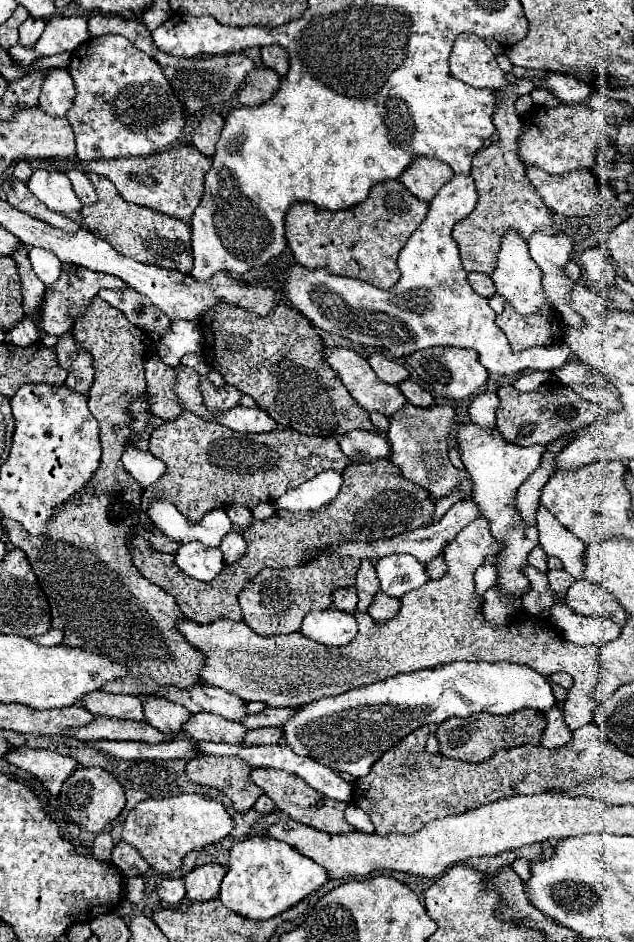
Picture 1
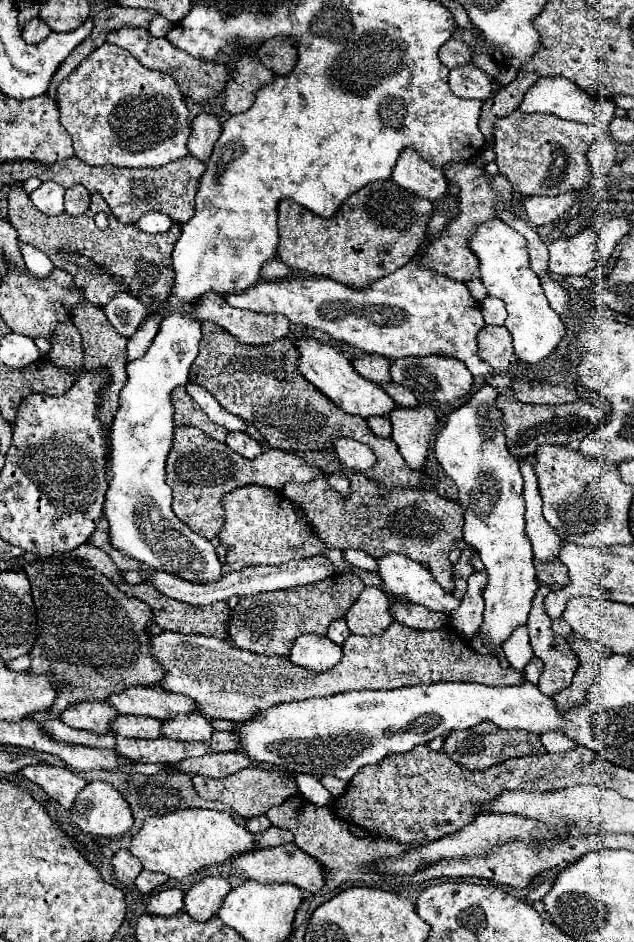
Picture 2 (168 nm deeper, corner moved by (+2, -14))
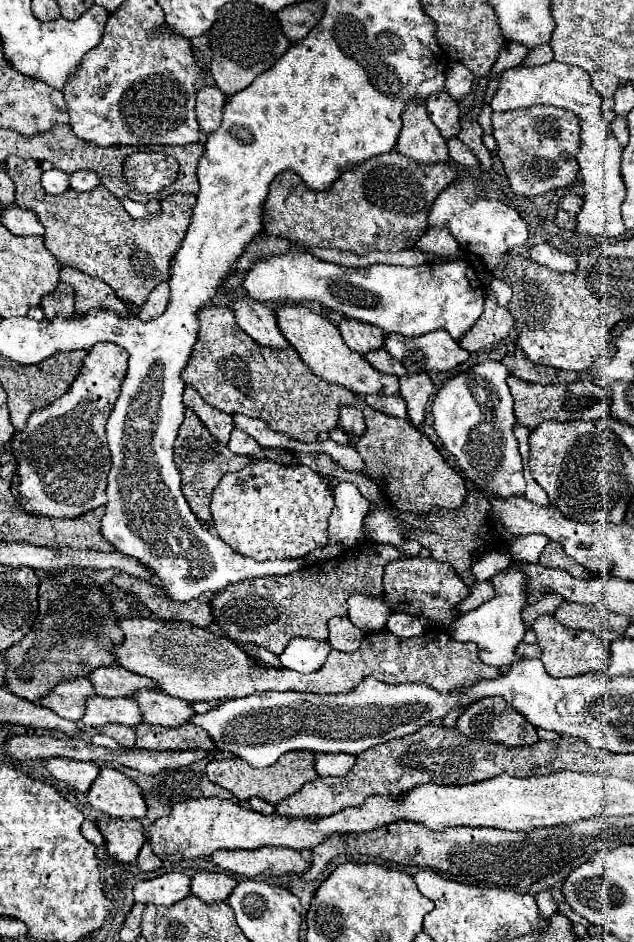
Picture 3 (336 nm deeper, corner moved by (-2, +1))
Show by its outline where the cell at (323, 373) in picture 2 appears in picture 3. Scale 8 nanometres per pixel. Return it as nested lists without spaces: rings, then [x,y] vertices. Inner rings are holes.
[[[282,305],[274,313],[276,313],[276,323],[278,323],[282,335],[288,339],[288,343],[298,351],[302,361],[318,377],[326,379],[328,383],[342,385],[356,395],[370,395],[370,393],[396,395],[398,393],[398,377],[376,371],[362,355],[348,349],[340,331],[338,331],[338,327],[332,325],[322,315],[316,315],[302,305]]]

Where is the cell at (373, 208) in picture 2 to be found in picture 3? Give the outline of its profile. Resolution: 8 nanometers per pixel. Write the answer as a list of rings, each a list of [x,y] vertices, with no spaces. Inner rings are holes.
[[[396,151],[370,157],[368,161],[356,165],[354,169],[344,171],[338,177],[338,181],[334,181],[334,185],[324,191],[314,191],[296,173],[282,171],[270,183],[270,193],[264,201],[264,213],[262,213],[264,233],[294,243],[300,241],[300,245],[304,247],[312,247],[312,245],[332,247],[340,251],[354,251],[358,255],[364,255],[368,251],[412,249],[420,239],[420,235],[424,235],[428,229],[428,213],[432,209],[432,203],[444,191],[444,187],[448,187],[454,179],[456,179],[456,171],[448,161],[420,165]]]

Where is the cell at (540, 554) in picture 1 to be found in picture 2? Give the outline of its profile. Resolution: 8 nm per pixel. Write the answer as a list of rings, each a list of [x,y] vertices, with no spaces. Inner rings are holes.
[[[540,584],[538,586],[538,592],[534,596],[534,602],[532,602],[532,610],[530,610],[530,616],[528,616],[528,632],[530,632],[530,644],[532,644],[532,650],[534,655],[540,658],[544,664],[542,676],[540,676],[540,692],[546,694],[546,696],[554,696],[556,692],[564,690],[566,686],[572,684],[572,676],[576,672],[576,666],[579,664],[579,659],[575,652],[572,652],[572,648],[552,632],[552,620],[546,616],[544,612],[544,596],[550,594],[550,586],[544,586]]]

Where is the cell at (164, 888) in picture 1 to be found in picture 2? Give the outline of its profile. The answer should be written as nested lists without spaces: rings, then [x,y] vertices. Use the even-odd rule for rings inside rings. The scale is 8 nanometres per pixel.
[[[176,888],[154,894],[146,906],[146,910],[156,916],[170,916],[170,914],[180,912],[182,908],[184,908],[184,892]]]

